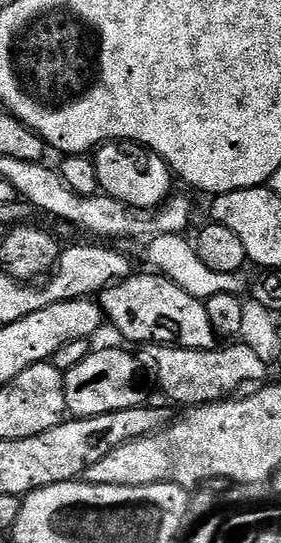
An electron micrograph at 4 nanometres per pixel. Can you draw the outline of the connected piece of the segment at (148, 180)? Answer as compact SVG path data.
M110 141L96 148L92 156L96 171L99 172L99 185L104 194L126 207L138 207L144 211L160 208L166 199L174 194L175 176L169 170L163 157L155 154L150 147L142 143L128 141Z

